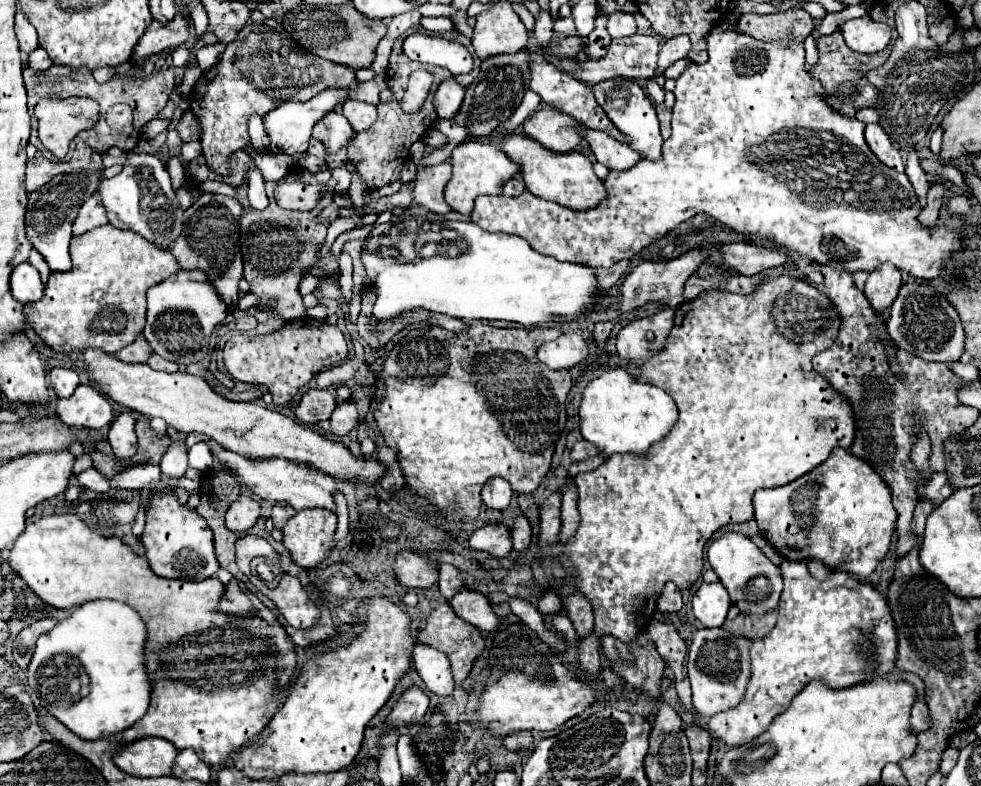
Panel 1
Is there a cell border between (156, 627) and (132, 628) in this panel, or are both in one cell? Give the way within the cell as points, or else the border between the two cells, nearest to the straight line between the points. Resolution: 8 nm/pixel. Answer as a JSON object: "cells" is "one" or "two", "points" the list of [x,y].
{"cells":"two","points":[[83,605],[89,603],[89,601],[108,599],[125,603],[126,606],[138,611],[147,630],[144,662],[149,681],[151,682]]}

